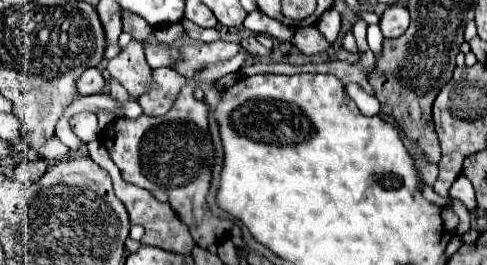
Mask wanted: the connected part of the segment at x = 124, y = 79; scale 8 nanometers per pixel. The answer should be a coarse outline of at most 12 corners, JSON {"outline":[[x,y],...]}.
{"outline":[[131,40],[107,62],[131,98],[153,88],[143,44]]}

